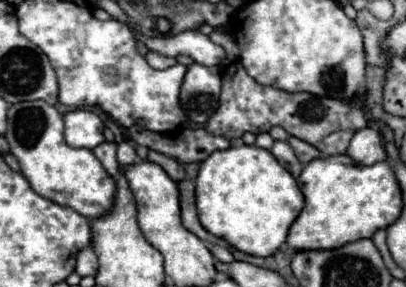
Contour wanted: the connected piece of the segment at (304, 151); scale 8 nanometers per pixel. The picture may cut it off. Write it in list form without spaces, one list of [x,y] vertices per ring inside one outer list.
[[[288,137],[288,145],[294,149],[294,153],[296,153],[296,157],[306,165],[308,161],[312,161],[312,159],[316,159],[316,157],[320,157],[320,151],[316,149],[316,147],[312,147],[312,145],[308,145],[306,141],[302,141],[302,139],[296,139],[296,137]]]

